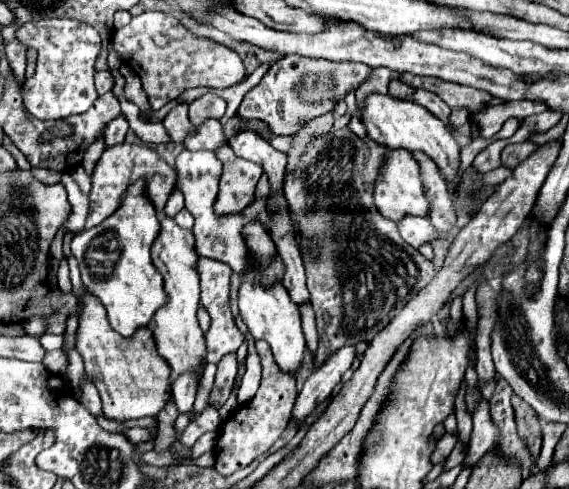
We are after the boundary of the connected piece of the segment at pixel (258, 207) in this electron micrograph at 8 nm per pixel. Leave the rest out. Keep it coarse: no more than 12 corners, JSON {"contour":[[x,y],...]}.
{"contour":[[207,150],[177,156],[177,186],[195,218],[197,256],[241,276],[253,268],[243,226],[271,230],[267,196],[215,216],[221,162]]}

